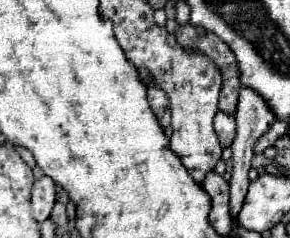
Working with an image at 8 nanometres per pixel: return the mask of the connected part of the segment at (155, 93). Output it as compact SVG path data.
M148 88L148 102L150 102L150 108L156 114L160 126L168 128L170 126L170 110L168 110L166 94L158 88Z

